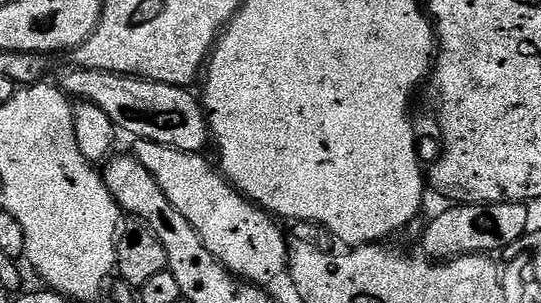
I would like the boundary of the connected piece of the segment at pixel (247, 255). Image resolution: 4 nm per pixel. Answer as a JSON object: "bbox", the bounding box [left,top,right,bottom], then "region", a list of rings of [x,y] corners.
{"bbox":[136,140,290,286],"region":[[[138,140],[136,145],[137,161],[151,173],[155,183],[163,187],[163,195],[171,199],[171,207],[193,224],[207,251],[236,277],[252,285],[268,286],[269,257],[285,259],[289,256],[290,242],[285,241],[284,231],[277,226],[280,224],[261,206],[238,193],[219,172],[218,166],[208,161],[208,156],[179,151],[154,141]]]}

